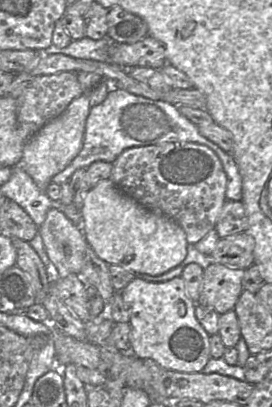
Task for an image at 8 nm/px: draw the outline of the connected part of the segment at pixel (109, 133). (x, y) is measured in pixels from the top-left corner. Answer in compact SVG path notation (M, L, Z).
M122 89L111 90L101 104L91 107L86 120L82 149L63 171L52 178L53 183L61 185L68 182L76 170L87 168L93 162L113 163L128 148L160 145L167 142L195 142L213 150L220 159L227 176L226 199L242 201L242 177L235 160L228 152L202 136L198 126L184 117L176 105L151 100Z

